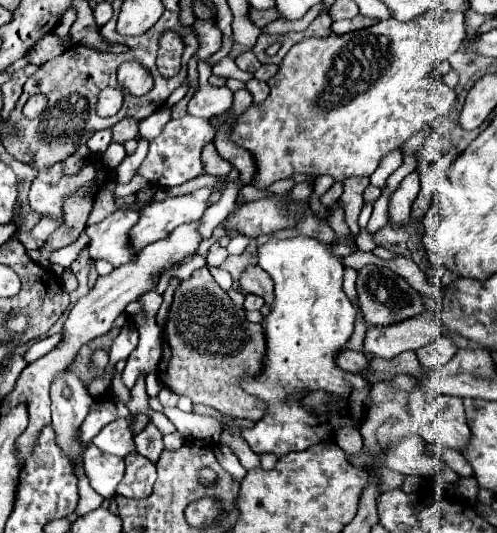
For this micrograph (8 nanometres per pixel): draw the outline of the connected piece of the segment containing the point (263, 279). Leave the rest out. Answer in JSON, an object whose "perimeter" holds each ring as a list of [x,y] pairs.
{"perimeter":[[[258,265],[248,267],[242,277],[240,277],[240,287],[244,293],[254,293],[260,295],[268,309],[272,309],[272,299],[274,299],[274,281],[272,277],[268,277]]]}

